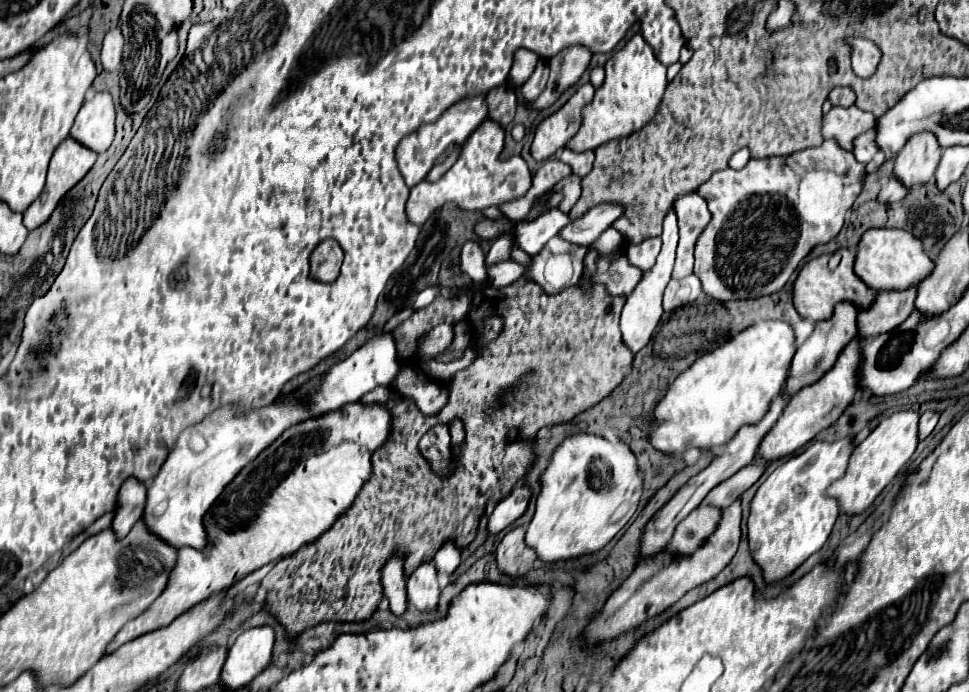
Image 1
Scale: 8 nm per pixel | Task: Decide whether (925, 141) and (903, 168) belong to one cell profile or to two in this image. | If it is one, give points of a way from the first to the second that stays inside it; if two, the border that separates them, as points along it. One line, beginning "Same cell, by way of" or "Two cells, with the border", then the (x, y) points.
Same cell, by way of (913, 154)

